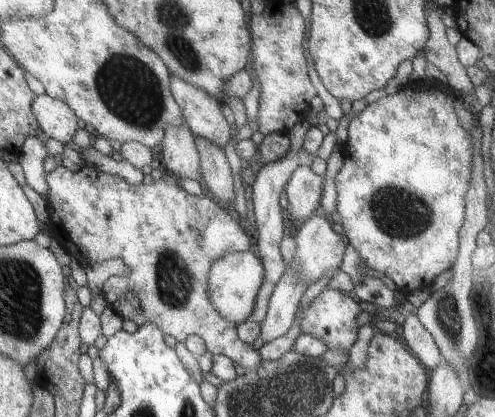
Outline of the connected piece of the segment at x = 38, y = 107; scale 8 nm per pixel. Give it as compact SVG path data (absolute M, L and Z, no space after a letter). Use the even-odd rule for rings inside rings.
M48 95L36 96L31 109L38 119L39 131L60 140L64 145L70 142L70 138L78 130L76 113L63 100Z

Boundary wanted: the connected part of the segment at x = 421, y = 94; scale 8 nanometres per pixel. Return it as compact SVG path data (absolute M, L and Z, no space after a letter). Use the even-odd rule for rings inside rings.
M414 84L404 85L400 90L392 95L384 96L377 99L366 106L356 118L351 119L348 125L349 137L342 146L343 166L340 168L334 184L338 193L337 211L342 218L339 228L348 237L349 244L354 246L354 251L360 254L361 264L368 266L368 269L378 270L388 275L395 282L399 291L406 295L414 290L430 290L432 280L444 272L446 268L452 266L452 262L456 262L456 254L458 254L458 230L462 230L464 224L464 194L467 194L471 188L472 178L472 161L475 156L475 147L472 144L472 134L462 130L458 120L456 120L457 112L452 108L452 98L446 96L446 92L434 88L434 85L428 86L426 90L414 88Z

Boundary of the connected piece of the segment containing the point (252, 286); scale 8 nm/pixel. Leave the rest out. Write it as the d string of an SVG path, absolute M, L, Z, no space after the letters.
M238 251L226 254L218 258L212 265L211 273L208 275L208 294L216 310L230 322L239 325L247 321L255 309L256 297L263 286L264 264L258 260L252 251Z

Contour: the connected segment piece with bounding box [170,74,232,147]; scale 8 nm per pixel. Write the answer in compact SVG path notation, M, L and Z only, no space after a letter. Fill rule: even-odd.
M171 74L171 91L182 107L185 124L195 136L210 140L214 146L224 147L232 138L230 126L218 108L218 98Z

